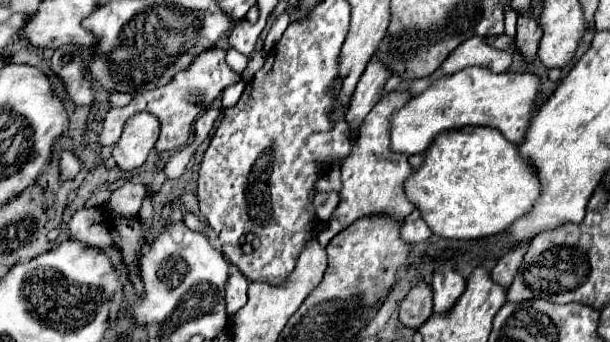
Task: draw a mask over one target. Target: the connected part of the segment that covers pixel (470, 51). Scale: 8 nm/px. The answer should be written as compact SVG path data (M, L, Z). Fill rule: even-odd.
M479 35L467 39L465 43L461 43L441 65L441 71L451 75L451 73L457 73L465 67L471 67L471 65L481 65L481 67L491 67L495 73L501 73L505 69L509 69L512 63L513 49L516 49L515 44L511 45L511 49L507 51L497 51L493 49L491 45L487 45L487 41Z

